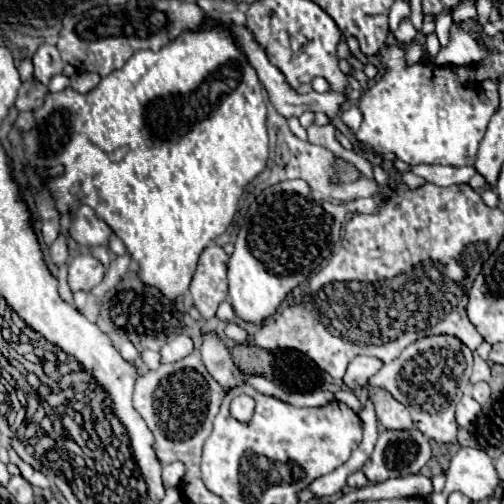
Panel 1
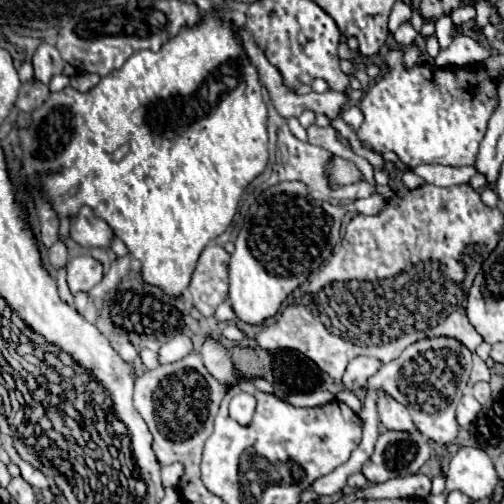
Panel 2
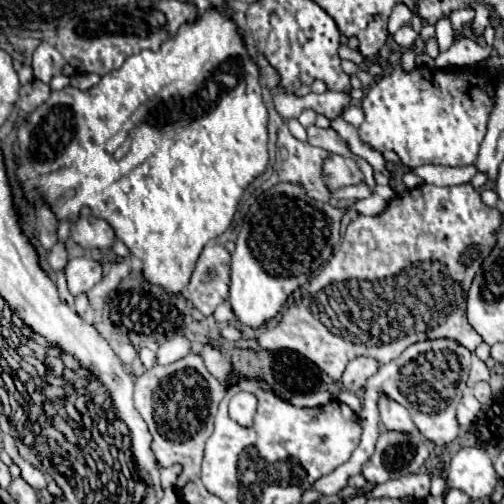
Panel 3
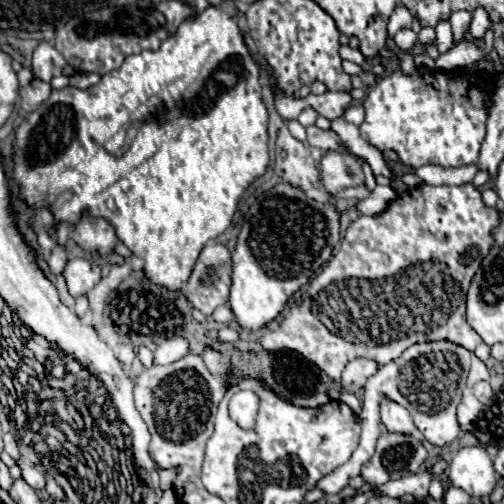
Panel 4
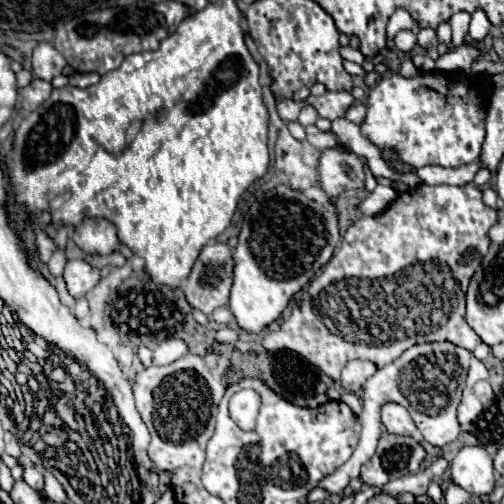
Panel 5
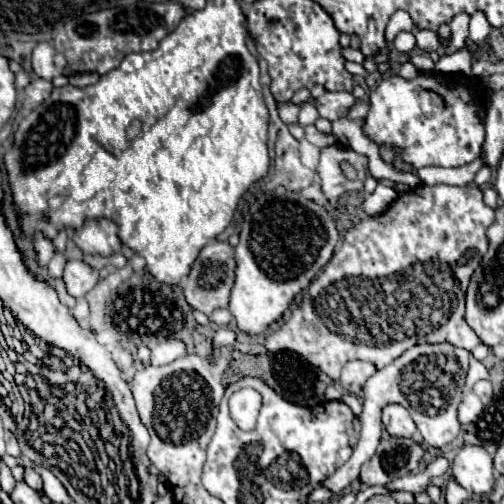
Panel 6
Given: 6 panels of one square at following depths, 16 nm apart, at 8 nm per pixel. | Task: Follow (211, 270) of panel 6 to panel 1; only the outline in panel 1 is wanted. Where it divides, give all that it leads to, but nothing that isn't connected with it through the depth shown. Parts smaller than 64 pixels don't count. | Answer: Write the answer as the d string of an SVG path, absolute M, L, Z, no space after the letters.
M210 244L200 254L198 268L190 282L190 298L204 318L212 318L218 304L228 296L226 264L228 254L222 246Z

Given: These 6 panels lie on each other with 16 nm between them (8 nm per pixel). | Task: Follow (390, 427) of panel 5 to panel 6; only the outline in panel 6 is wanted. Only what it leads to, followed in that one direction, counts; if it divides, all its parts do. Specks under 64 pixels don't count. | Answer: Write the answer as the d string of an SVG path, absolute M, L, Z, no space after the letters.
M398 404L384 408L382 422L384 422L388 434L392 434L396 438L414 438L414 434L416 434L414 420L408 416L408 410Z

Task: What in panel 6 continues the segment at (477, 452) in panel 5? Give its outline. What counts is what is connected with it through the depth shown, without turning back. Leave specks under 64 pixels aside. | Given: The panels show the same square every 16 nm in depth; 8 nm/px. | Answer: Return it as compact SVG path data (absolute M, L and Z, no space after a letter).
M462 446L452 462L452 476L470 494L488 494L494 486L492 456L480 446Z

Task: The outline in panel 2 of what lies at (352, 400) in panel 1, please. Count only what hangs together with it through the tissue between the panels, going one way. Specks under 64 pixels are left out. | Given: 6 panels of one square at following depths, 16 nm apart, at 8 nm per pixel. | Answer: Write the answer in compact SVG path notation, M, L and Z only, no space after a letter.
M340 390L340 392L336 394L336 398L338 398L340 402L344 402L344 404L348 404L356 414L362 410L362 402L360 402L350 390Z

